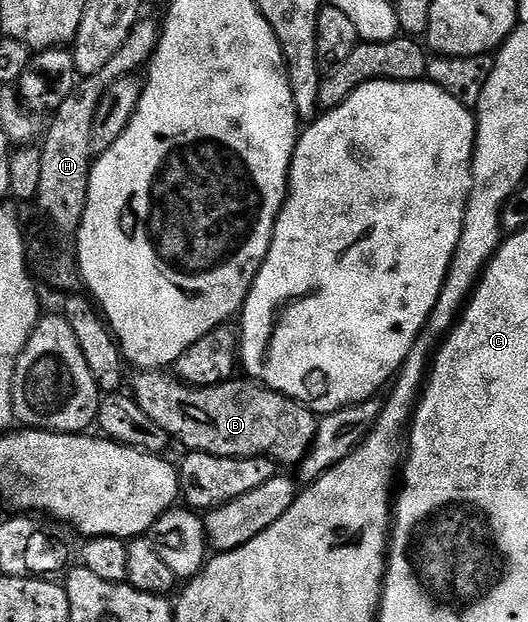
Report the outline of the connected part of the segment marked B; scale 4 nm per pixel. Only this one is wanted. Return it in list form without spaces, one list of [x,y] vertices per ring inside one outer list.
[[[136,371],[130,377],[130,393],[137,406],[168,433],[173,442],[181,441],[185,450],[215,457],[271,457],[277,466],[299,466],[310,451],[316,434],[317,414],[302,403],[251,379],[235,378],[223,385],[186,385],[168,371]]]

